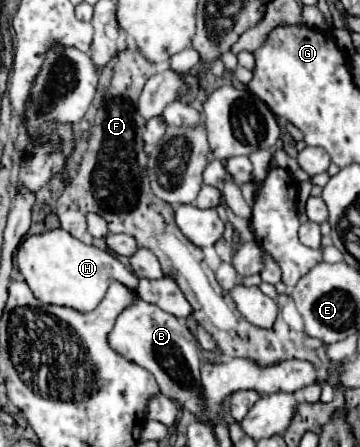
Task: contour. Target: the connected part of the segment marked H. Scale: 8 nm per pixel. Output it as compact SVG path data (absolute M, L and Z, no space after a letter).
M64 229L28 235L16 251L16 263L36 299L42 303L72 307L82 313L92 311L102 301L110 281L120 281L132 291L138 287L138 277L112 253L102 251L94 245L86 245Z

